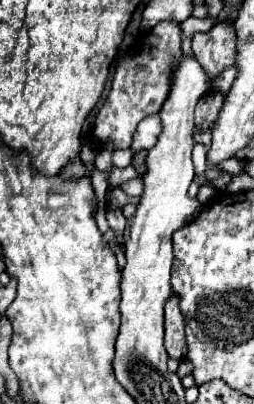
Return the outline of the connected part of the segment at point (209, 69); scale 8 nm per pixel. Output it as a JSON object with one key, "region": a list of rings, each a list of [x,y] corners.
{"region":[[[221,21],[207,33],[195,33],[191,39],[193,55],[201,63],[201,67],[207,73],[209,81],[209,93],[213,91],[213,83],[217,75],[235,65],[235,53],[237,53],[237,35],[233,21]]]}

